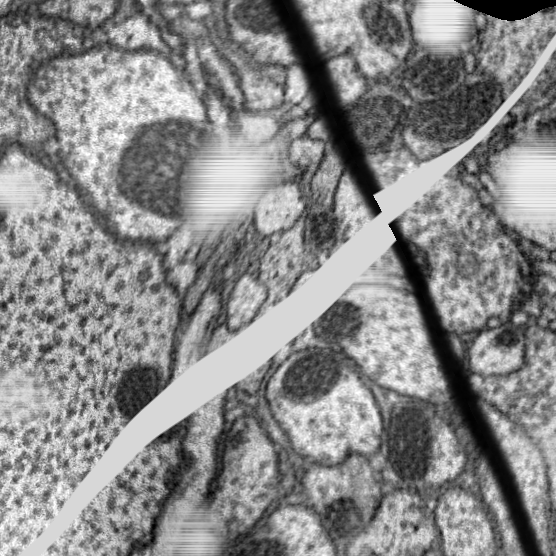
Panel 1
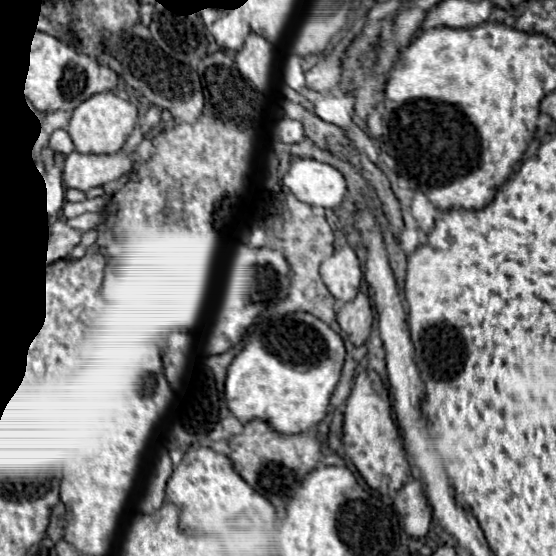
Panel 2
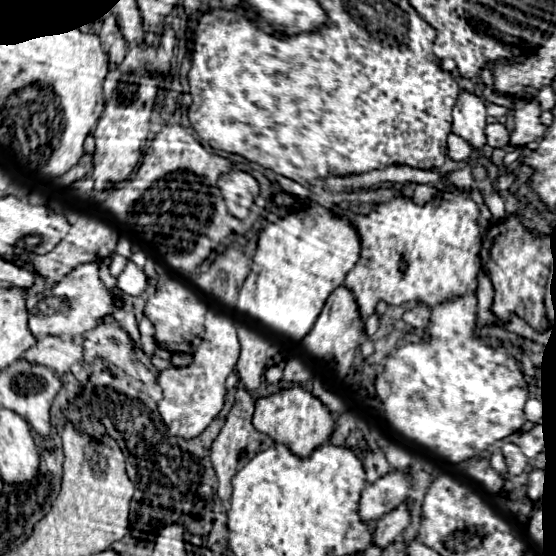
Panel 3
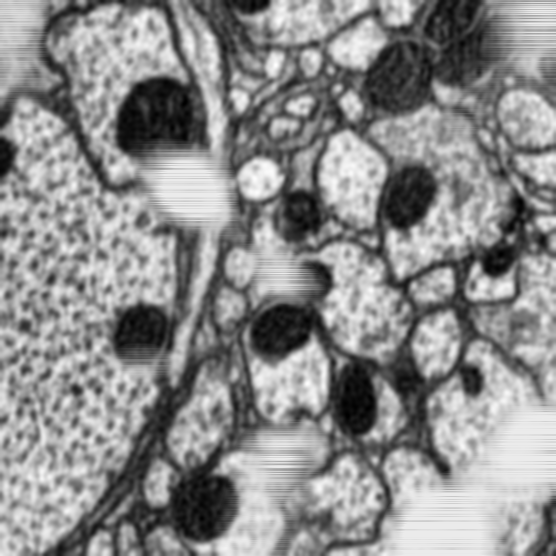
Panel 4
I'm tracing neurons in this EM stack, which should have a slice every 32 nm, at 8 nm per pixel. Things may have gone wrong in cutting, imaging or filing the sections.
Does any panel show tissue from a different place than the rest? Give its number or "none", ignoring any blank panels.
3

